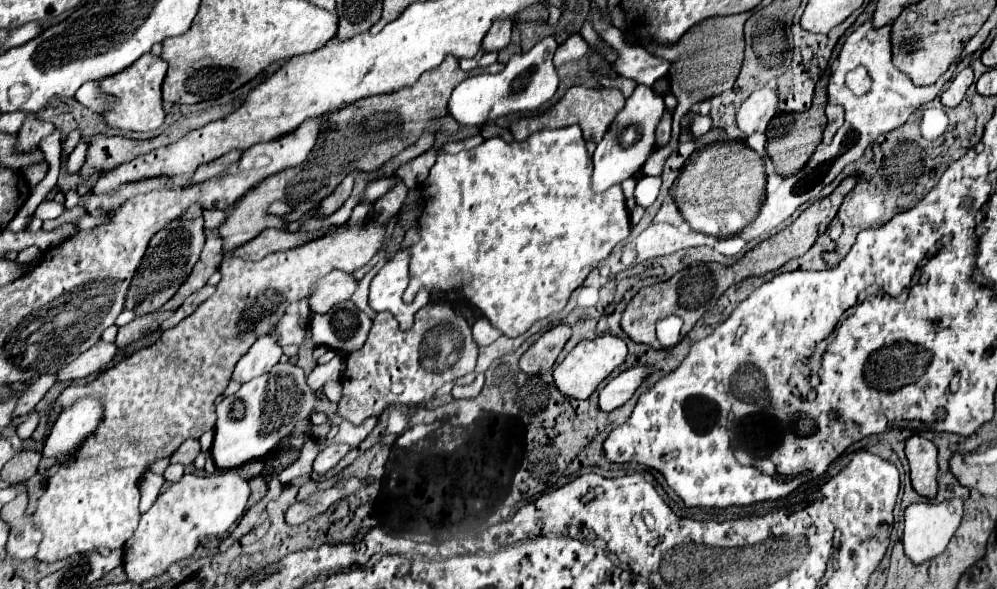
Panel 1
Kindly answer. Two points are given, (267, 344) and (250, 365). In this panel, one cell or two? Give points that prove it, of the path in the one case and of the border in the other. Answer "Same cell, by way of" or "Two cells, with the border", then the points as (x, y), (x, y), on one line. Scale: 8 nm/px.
Same cell, by way of (249, 362)

